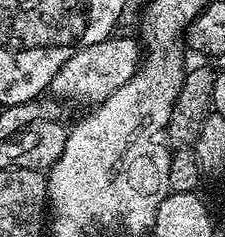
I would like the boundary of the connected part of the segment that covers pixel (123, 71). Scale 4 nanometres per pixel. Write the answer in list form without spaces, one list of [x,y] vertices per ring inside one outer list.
[[[115,34],[102,42],[94,42],[72,54],[52,78],[49,93],[58,100],[88,102],[90,106],[102,103],[115,93],[141,65],[142,48],[139,41]]]

